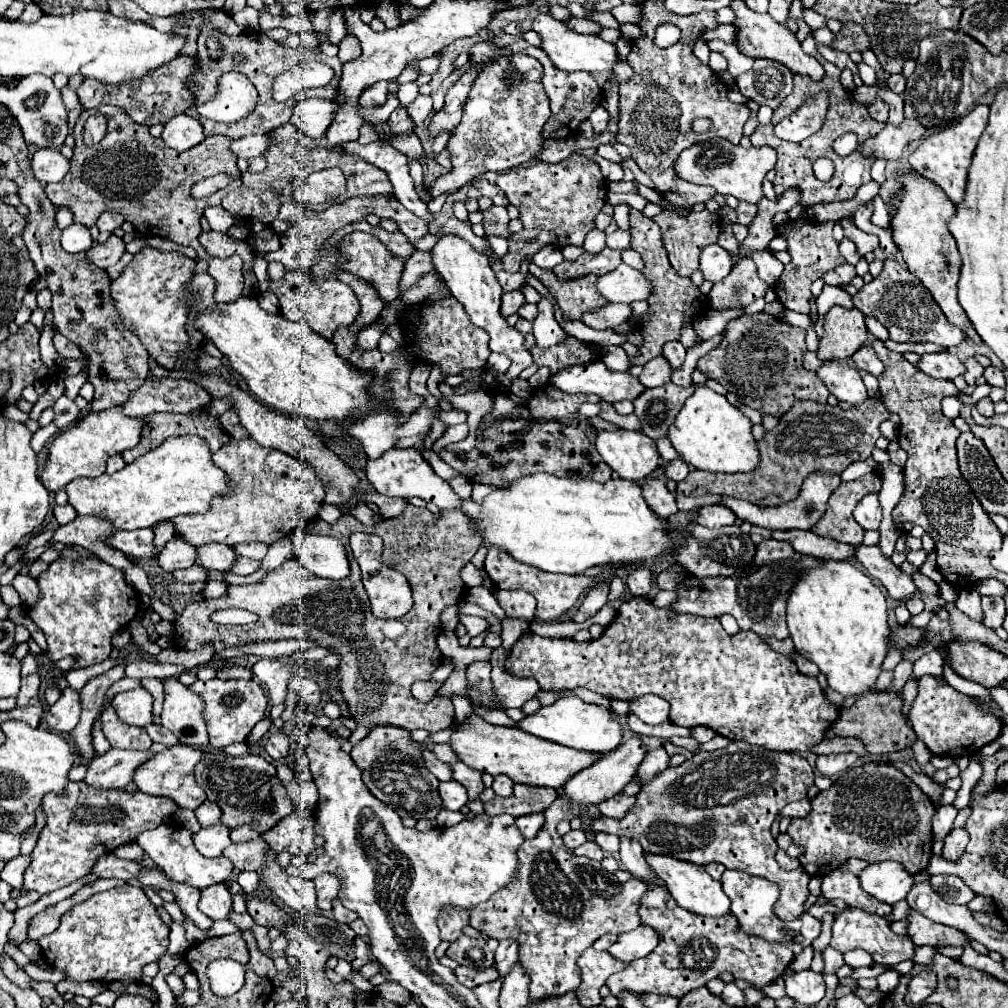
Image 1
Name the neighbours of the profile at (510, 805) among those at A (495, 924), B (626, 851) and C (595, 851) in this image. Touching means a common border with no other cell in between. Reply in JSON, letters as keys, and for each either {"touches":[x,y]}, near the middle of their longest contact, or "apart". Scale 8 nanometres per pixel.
{"A":{"touches":[552,802]},"B":"apart","C":"apart"}

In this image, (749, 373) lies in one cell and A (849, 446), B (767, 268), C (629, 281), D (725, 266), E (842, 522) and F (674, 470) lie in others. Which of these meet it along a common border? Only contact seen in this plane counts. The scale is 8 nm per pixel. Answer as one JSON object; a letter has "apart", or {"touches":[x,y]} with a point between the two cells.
{"A":{"touches":[802,399]},"B":"apart","C":"apart","D":"apart","E":"apart","F":"apart"}

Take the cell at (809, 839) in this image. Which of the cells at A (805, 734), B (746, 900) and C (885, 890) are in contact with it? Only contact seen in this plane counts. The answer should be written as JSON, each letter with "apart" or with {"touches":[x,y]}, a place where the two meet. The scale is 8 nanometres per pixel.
{"A":"apart","B":"apart","C":{"touches":[897,863]}}

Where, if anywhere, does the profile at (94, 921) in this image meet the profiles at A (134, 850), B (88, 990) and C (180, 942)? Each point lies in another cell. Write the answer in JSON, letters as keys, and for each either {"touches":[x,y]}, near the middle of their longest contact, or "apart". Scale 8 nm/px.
{"A":"apart","B":{"touches":[87,981]},"C":{"touches":[168,938]}}

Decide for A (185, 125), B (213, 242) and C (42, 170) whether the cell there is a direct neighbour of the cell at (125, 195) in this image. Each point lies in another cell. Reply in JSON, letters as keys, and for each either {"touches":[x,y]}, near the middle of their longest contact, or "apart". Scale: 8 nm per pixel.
{"A":{"touches":[179,150]},"B":{"touches":[220,257]},"C":{"touches":[62,177]}}

